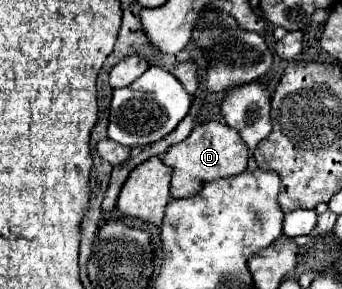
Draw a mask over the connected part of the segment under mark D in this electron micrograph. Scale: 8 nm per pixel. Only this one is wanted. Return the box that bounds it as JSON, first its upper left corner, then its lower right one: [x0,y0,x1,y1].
[162,121,250,199]

